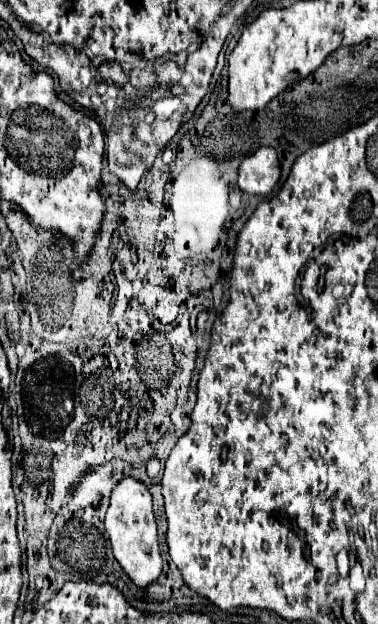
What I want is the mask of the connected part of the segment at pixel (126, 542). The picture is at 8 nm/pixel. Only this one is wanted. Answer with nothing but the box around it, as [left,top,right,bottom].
[106,477,164,589]

